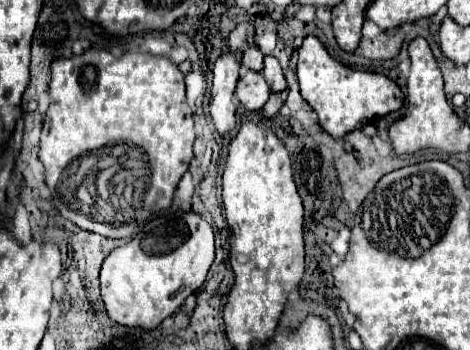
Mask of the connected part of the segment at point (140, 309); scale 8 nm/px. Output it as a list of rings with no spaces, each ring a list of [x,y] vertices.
[[[178,211],[164,219],[164,225],[154,233],[138,233],[126,245],[116,247],[102,263],[100,287],[102,299],[106,303],[108,317],[120,325],[156,329],[166,317],[170,317],[184,299],[202,287],[206,273],[214,261],[214,231],[200,213]]]

